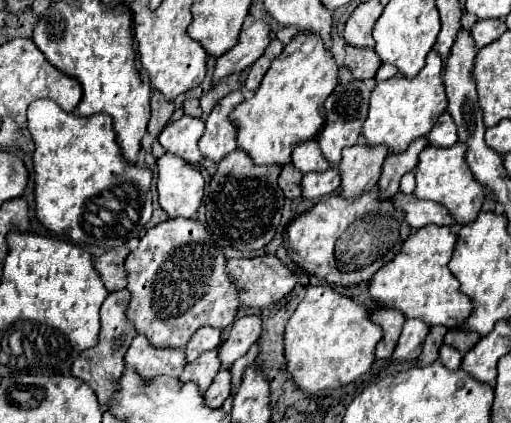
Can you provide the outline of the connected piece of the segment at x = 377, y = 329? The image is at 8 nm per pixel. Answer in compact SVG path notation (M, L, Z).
M314 285L308 287L306 297L290 317L284 337L292 381L304 393L316 393L322 389L338 389L364 375L374 361L382 327L376 325L370 319L370 311L354 299L340 295L330 285Z

